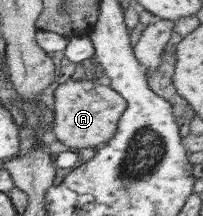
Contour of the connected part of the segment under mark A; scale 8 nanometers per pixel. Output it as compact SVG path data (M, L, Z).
M60 77L54 85L52 109L54 119L50 133L52 139L76 151L80 148L94 148L105 144L115 134L126 102L120 94L111 90L106 82L95 79L72 81Z

